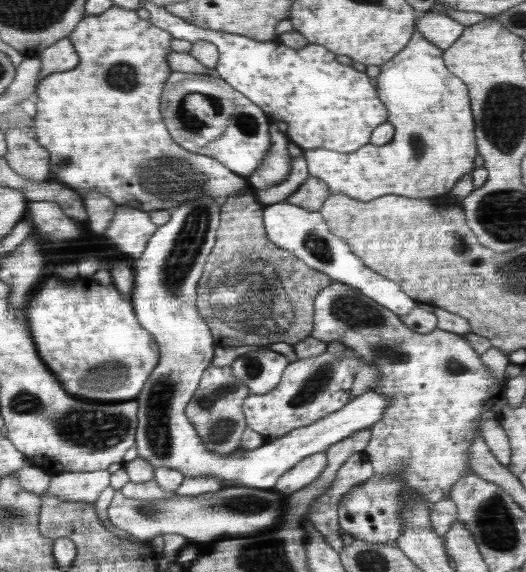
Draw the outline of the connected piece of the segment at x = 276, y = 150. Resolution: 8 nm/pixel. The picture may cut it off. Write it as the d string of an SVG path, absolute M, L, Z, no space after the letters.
M269 121L268 132L271 148L262 158L261 165L247 177L254 191L275 186L283 182L291 173L292 157L287 151L289 138L285 133L280 132L278 124L274 121Z

